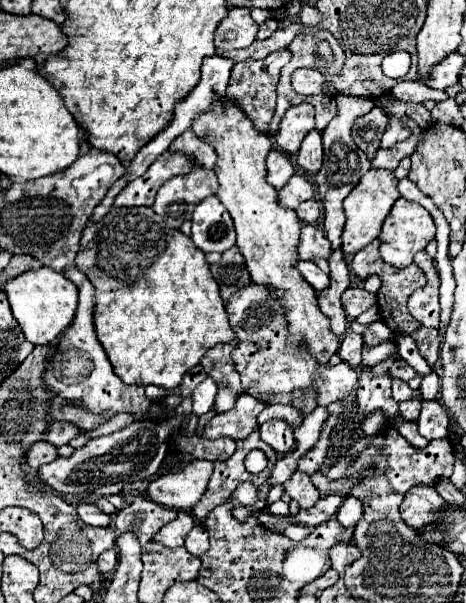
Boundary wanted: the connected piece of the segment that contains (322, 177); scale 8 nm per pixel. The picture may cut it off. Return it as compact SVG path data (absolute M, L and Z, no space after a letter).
M336 95L338 113L328 123L328 127L322 131L322 143L324 143L324 165L316 175L318 193L324 203L324 231L332 245L332 249L340 249L340 229L344 227L344 211L342 201L344 197L358 185L360 177L370 169L370 161L362 149L356 147L352 139L352 125L358 117L368 113L374 107L372 99L364 97L348 97L348 95Z

